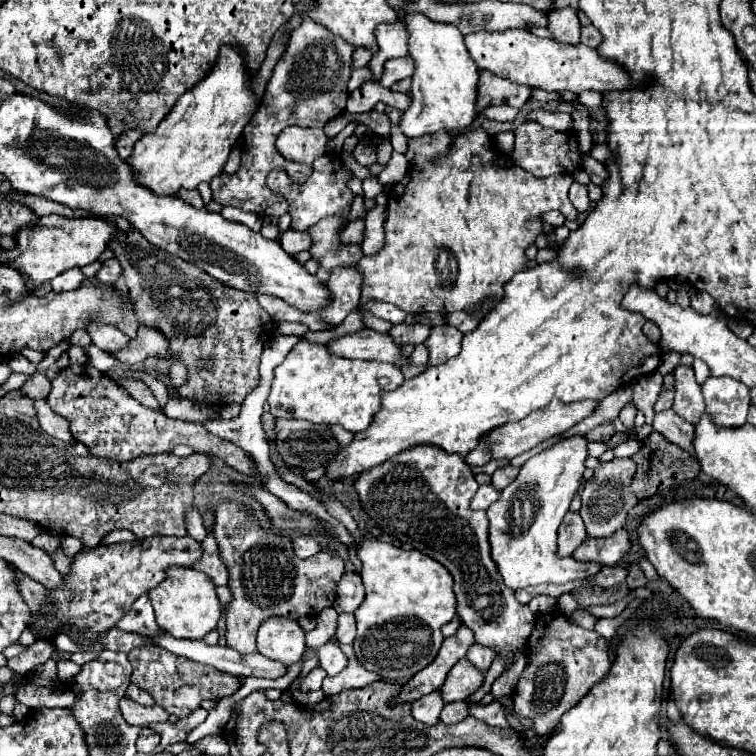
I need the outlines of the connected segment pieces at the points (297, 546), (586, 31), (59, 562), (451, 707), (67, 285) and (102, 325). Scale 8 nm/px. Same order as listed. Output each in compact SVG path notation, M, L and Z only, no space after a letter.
M300 535L294 539L294 551L298 557L306 559L306 557L312 557L318 551L322 551L322 545L314 535Z
M594 25L582 27L582 35L580 35L580 41L582 41L582 43L586 43L586 45L592 45L592 47L596 47L600 39L602 39L602 35L598 33L598 29L594 29Z
M56 549L54 553L50 553L50 557L52 557L52 561L54 561L54 565L56 565L58 571L62 571L62 573L68 573L68 571L70 571L70 561L68 561L68 557L64 555L62 549Z
M466 700L456 701L456 703L448 703L448 715L446 715L446 707L442 709L440 721L446 723L446 725L452 725L452 723L458 723L458 721L462 721L467 716L468 702Z
M76 267L76 269L68 269L66 273L60 273L58 277L50 279L50 285L52 285L52 291L54 293L62 293L62 291L72 291L72 289L78 289L84 281L84 275L82 271Z
M90 321L90 325L86 325L86 331L92 337L92 343L104 351L118 351L130 341L118 327L106 325L106 321Z

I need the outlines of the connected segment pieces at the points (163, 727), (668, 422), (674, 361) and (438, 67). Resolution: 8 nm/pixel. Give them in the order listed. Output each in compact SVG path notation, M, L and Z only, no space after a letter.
M196 709L194 713L190 713L188 717L184 717L184 719L178 719L176 723L156 723L156 725L152 725L152 729L156 729L158 733L160 733L160 745L158 745L158 749L162 751L164 747L168 747L168 745L172 745L172 743L180 743L180 741L186 741L186 735L194 729L194 727L198 727L200 723L204 723L206 721L206 709Z
M672 409L654 415L654 429L662 433L668 441L682 445L682 449L686 449L694 457L694 449L690 449L694 441L694 425L682 421L682 417L678 417Z
M676 352L663 354L661 364L658 366L657 371L660 371L663 376L673 371L680 363L682 355L683 354Z
M406 13L404 21L410 31L410 55L416 63L412 77L412 105L404 111L400 127L406 137L422 137L438 131L464 131L478 117L478 67L472 61L462 33L448 23L436 23L422 13Z

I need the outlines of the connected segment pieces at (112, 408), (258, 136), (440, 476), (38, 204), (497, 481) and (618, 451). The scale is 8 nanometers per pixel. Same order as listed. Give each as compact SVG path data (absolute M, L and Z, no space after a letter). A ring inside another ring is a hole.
M90 363L86 365L70 365L62 369L52 381L48 405L62 417L70 421L70 431L76 441L84 443L92 455L114 459L114 461L132 461L142 455L156 455L162 451L172 451L176 445L190 445L194 451L210 451L220 457L226 465L236 471L250 475L254 473L254 461L242 453L230 441L222 441L208 433L202 425L190 425L186 421L174 421L162 417L160 411L152 411L142 407L136 399L128 395L124 387L112 381L102 371L94 369Z
M310 17L302 19L300 27L296 27L288 37L286 51L274 67L258 113L254 113L252 121L248 121L246 129L242 131L244 145L240 171L234 175L222 173L210 181L214 201L224 207L230 205L248 213L256 213L260 217L280 217L288 211L288 203L280 195L270 193L270 189L266 187L266 175L272 169L282 167L294 181L306 181L312 173L312 165L288 163L274 147L276 137L278 133L282 133L284 127L324 127L330 119L344 113L348 99L346 85L352 73L352 51L354 45L346 45L342 37L334 37L334 33L322 29L322 25L318 25ZM284 109L290 111L286 119L278 115Z
M420 445L360 473L354 487L364 511L386 533L440 561L450 571L454 577L456 615L474 631L476 643L494 649L498 657L504 657L502 653L510 651L506 647L512 645L512 655L504 657L504 671L508 671L516 653L524 649L536 617L516 601L514 591L504 585L490 559L486 511L472 511L468 507L478 489L470 465L462 457L448 455L438 447Z
M18 193L18 199L20 201L26 201L26 205L30 205L30 209L34 209L34 213L38 213L38 217L46 217L46 215L62 215L62 217L96 217L94 213L90 211L82 211L82 209L70 209L66 205L58 205L50 199L44 199L44 197L34 197L34 195L22 195Z
M508 465L508 467L504 467L504 469L498 469L498 471L492 475L494 487L502 491L506 485L510 485L510 481L514 481L514 477L518 475L518 469L520 469L520 467L512 467L512 465Z
M629 439L618 446L612 448L616 457L619 458L630 458L633 456L640 448L642 444L635 439Z

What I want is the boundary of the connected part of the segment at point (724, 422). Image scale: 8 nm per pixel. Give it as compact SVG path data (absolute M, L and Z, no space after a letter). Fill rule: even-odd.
M710 377L702 385L706 413L712 415L718 427L742 427L750 407L750 389L730 377Z

